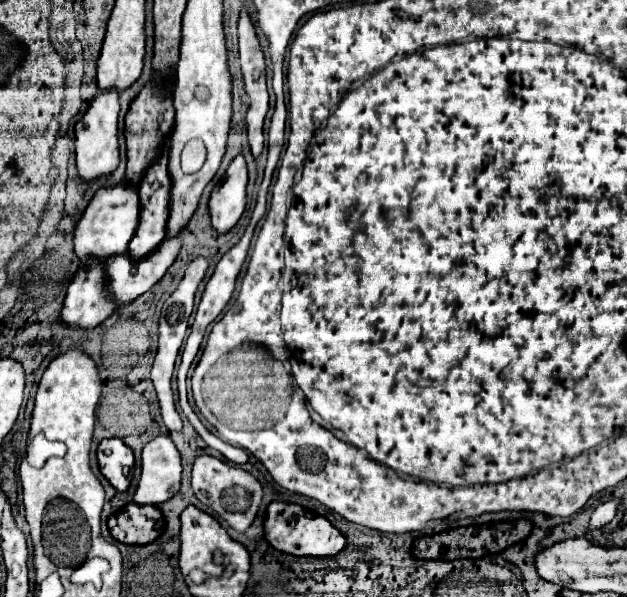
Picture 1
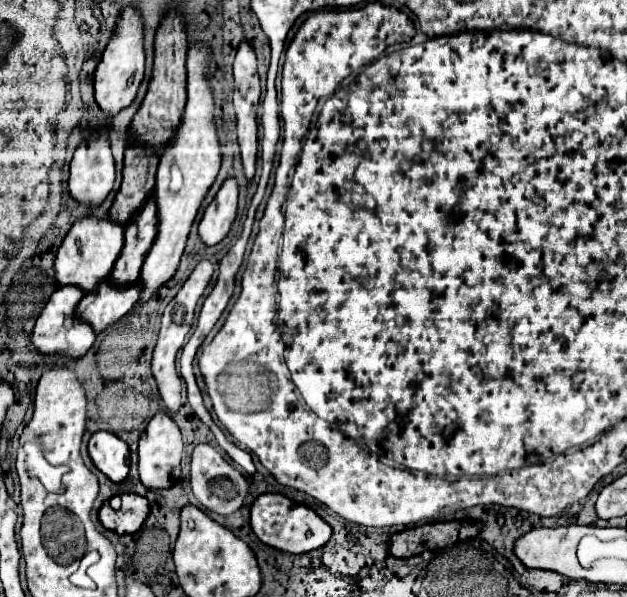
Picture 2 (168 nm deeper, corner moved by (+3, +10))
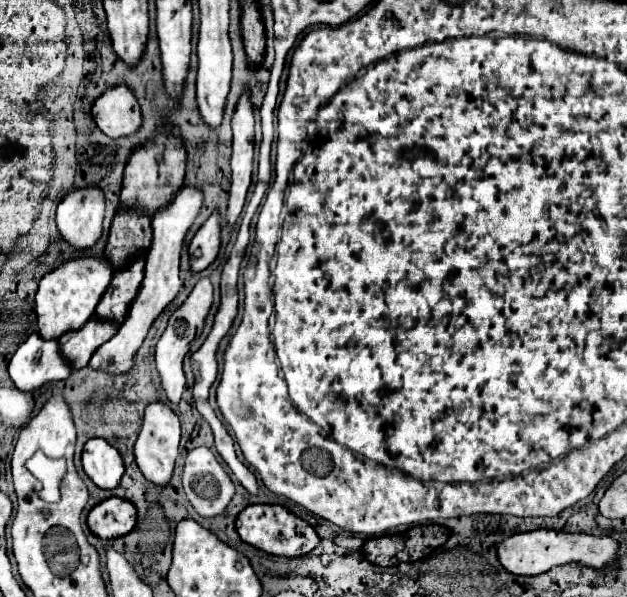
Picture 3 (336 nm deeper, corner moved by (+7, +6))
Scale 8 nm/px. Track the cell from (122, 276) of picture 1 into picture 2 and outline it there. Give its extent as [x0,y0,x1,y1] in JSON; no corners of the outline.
[75,280,139,334]

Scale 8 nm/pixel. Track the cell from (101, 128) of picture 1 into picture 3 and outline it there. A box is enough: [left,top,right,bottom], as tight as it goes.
[57,186,105,250]

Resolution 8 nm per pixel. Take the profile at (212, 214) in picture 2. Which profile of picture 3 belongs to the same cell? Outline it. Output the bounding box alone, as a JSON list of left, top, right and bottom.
[189,210,221,272]

